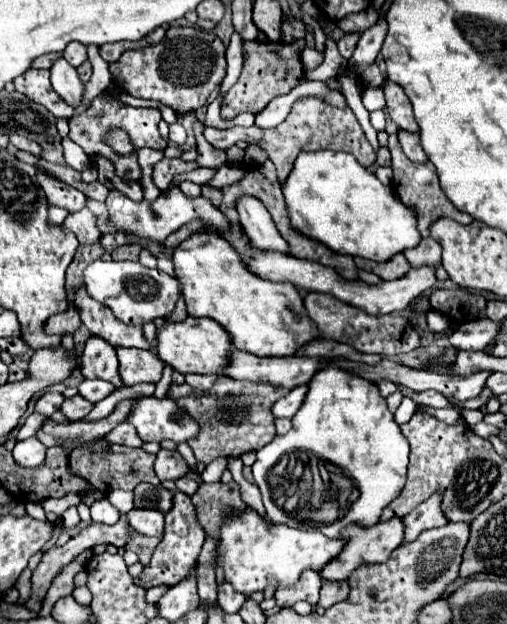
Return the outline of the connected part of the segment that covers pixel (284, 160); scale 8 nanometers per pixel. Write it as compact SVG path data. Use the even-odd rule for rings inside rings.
M304 96L298 98L290 110L290 114L286 116L284 122L280 122L276 128L264 130L258 126L250 126L250 128L230 128L230 130L216 130L216 128L206 128L204 130L206 140L218 148L218 150L228 150L230 146L234 146L238 140L244 140L246 144L258 144L260 148L264 148L270 156L270 160L276 166L278 172L278 182L284 184L284 180L288 178L288 172L294 166L294 160L300 152L304 150L342 150L352 154L364 168L374 166L376 162L376 152L370 146L370 142L366 140L354 112L350 110L350 106L344 108L336 108L332 104L328 104L324 98L316 98L316 96Z

